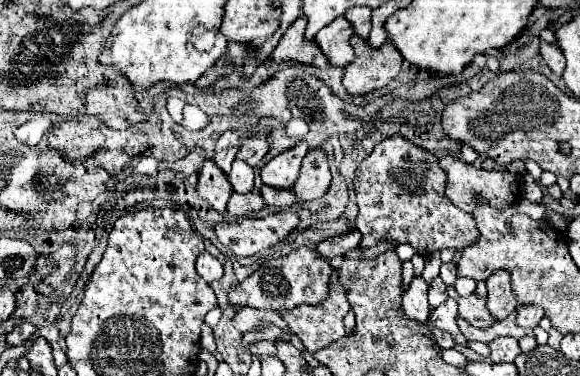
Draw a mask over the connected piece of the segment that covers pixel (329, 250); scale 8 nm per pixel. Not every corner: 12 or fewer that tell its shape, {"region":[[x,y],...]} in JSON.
{"region":[[359,230],[333,236],[317,246],[325,258],[345,256],[361,242]]}

